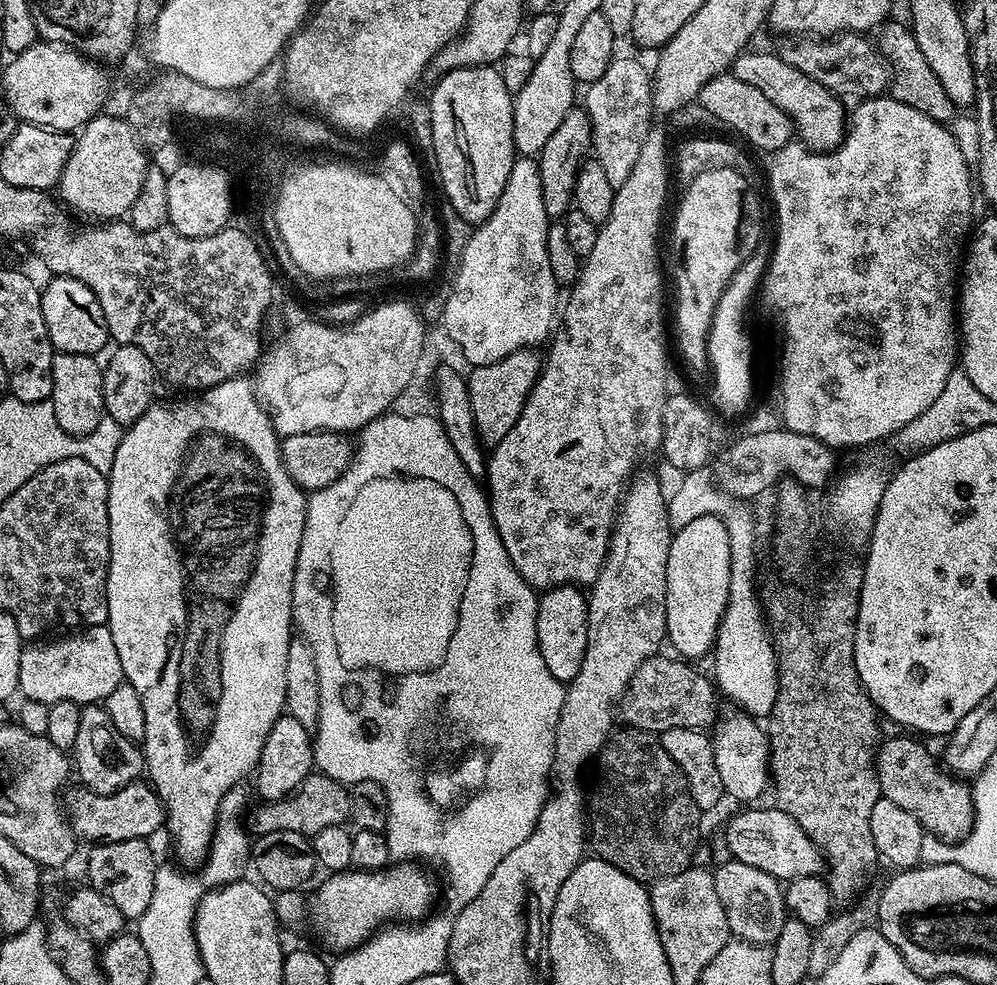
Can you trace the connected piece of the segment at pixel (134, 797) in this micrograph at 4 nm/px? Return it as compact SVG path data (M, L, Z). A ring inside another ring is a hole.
M137 778L116 792L93 792L83 786L75 787L67 789L62 803L68 823L81 841L92 840L96 844L109 844L123 840L148 840L159 828L165 827L164 803L160 801L160 795L151 783L143 779Z

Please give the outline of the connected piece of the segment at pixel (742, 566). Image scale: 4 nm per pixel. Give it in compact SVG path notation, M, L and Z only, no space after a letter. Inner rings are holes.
M696 478L681 479L684 481L667 497L670 526L675 530L686 526L686 522L694 522L699 516L718 516L728 527L732 543L732 589L728 595L728 608L716 632L714 683L721 693L726 692L738 703L735 705L751 717L767 718L772 715L778 694L779 670L762 600L760 596L756 597L756 588L752 585L752 575L756 572L756 524L751 514L740 505L743 503L733 499L723 487L712 485L708 480L692 479Z

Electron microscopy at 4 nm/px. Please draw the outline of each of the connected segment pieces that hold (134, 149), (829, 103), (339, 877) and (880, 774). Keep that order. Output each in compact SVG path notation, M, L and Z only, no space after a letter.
M107 114L96 116L79 129L75 137L72 153L58 185L59 199L77 217L89 216L92 222L111 222L123 217L131 210L134 198L138 198L142 178L150 167L150 160L144 155L146 149L127 119L120 117L119 120Z
M745 50L732 63L730 75L754 86L754 90L762 90L778 110L782 110L792 120L792 126L799 143L810 152L832 152L844 143L846 131L846 108L842 105L841 97L829 92L826 86L814 82L802 70L790 66L790 62L782 62L775 51L752 52Z
M400 862L395 866L380 868L377 872L349 870L327 877L328 881L308 900L308 924L320 935L320 940L328 948L351 950L365 944L372 933L393 922L419 922L433 911L432 903L437 903L438 888L416 862Z
M908 734L900 735L904 736L885 739L876 754L875 769L881 797L914 814L927 835L937 836L945 842L963 840L976 821L971 787L945 770L941 761L937 757L936 761L918 741L911 740L916 738Z

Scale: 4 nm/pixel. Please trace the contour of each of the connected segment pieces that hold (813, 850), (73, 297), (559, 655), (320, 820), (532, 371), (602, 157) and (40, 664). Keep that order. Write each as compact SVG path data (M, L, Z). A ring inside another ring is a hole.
M745 807L728 824L724 832L723 843L728 847L728 855L738 862L746 862L746 866L755 866L758 870L766 870L775 880L787 882L794 878L820 876L825 871L826 861L806 830L790 818L781 808Z
M52 276L49 284L43 285L40 297L42 298L42 318L46 318L46 330L50 334L50 342L56 352L69 352L70 354L86 354L96 356L104 348L104 343L109 343L110 337L106 318L102 314L102 306L98 306L98 298L94 298L94 290L78 278L69 276Z
M563 584L547 589L538 600L538 650L546 670L562 682L573 680L582 670L582 658L586 658L588 641L588 601L579 587Z
M313 771L311 776L306 777L293 792L281 800L266 800L257 805L256 809L251 809L251 831L256 836L274 834L274 830L294 830L310 838L318 834L318 830L326 830L326 826L338 826L349 819L349 789L337 780Z
M520 348L514 354L499 359L490 364L475 365L468 372L468 393L473 407L475 428L478 430L481 443L485 447L493 448L498 442L506 438L511 427L518 422L522 408L526 404L534 382L540 376L542 358L535 349Z
M617 55L606 74L587 85L585 92L588 93L584 96L582 108L588 113L592 127L591 151L602 166L606 179L618 189L626 178L630 178L630 170L634 170L634 162L638 162L638 150L642 150L642 142L653 127L652 76L649 69L648 72L644 69L642 61Z
M108 626L88 627L63 636L25 645L19 662L21 695L42 703L42 706L68 700L81 706L101 703L124 680L121 659Z

